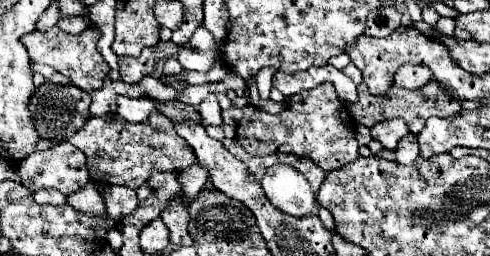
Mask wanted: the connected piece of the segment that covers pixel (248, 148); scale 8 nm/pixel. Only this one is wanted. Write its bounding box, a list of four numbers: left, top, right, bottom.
[237,82,359,172]

